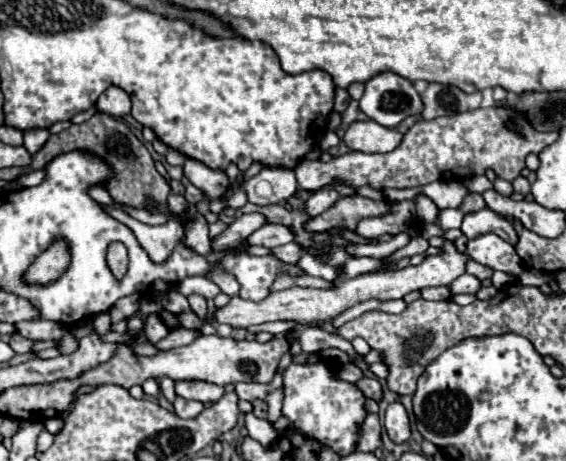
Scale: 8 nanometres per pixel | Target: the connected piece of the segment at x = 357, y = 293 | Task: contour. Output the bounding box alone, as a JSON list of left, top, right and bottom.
[215,240,469,328]

